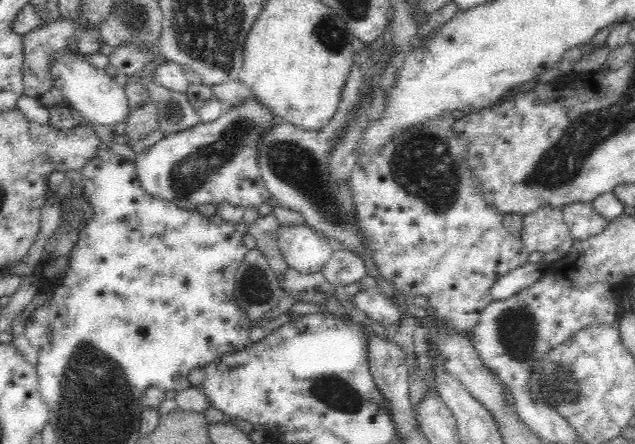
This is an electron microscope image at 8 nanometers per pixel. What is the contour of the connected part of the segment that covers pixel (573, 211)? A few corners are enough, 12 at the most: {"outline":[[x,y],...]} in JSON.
{"outline":[[591,203],[563,209],[573,240],[588,240],[609,221]]}

